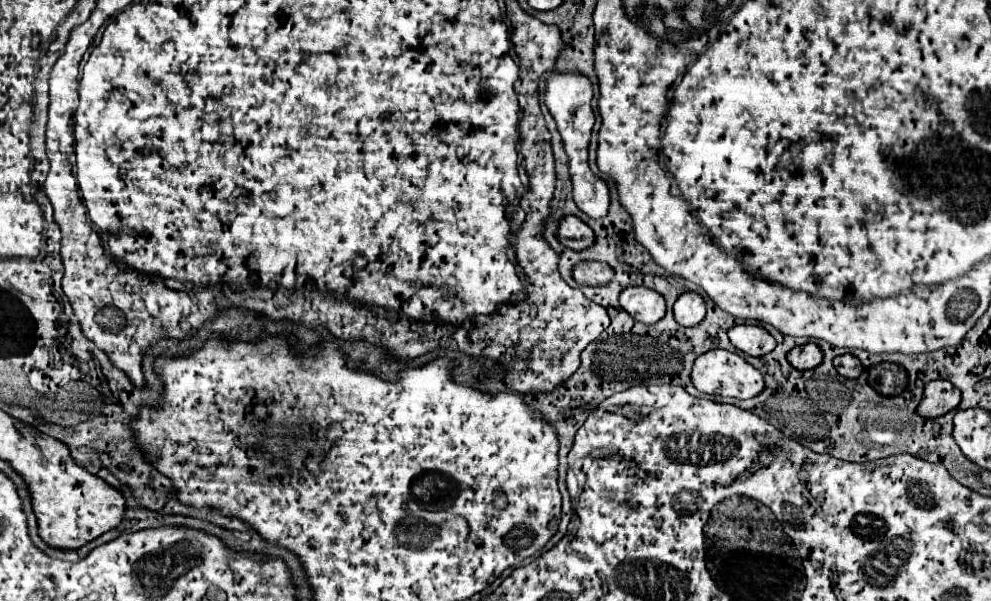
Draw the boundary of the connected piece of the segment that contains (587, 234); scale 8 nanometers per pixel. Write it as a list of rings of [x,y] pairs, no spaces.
[[[566,216],[566,218],[560,220],[558,236],[560,236],[560,242],[566,248],[572,248],[572,250],[578,250],[578,252],[586,250],[588,246],[592,246],[592,242],[596,242],[596,236],[592,234],[592,228],[586,226],[576,216]]]

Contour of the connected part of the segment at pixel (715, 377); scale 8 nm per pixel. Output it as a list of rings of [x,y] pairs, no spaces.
[[[710,350],[706,354],[700,354],[692,366],[692,384],[704,394],[720,394],[734,398],[754,398],[764,390],[762,374],[742,356],[728,350]]]

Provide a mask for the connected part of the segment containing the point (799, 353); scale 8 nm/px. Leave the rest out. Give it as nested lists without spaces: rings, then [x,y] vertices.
[[[804,344],[796,346],[788,352],[788,362],[796,370],[810,370],[816,368],[822,362],[822,350],[816,344]]]

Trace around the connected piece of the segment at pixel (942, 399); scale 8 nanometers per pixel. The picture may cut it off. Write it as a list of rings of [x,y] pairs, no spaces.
[[[934,380],[924,386],[924,398],[918,404],[918,414],[922,418],[938,418],[950,410],[956,410],[962,400],[960,390],[948,380]]]

